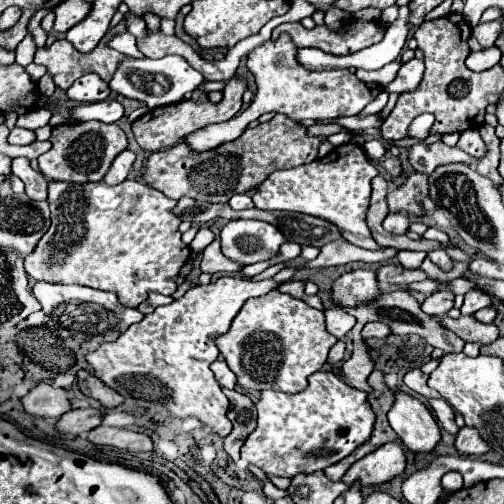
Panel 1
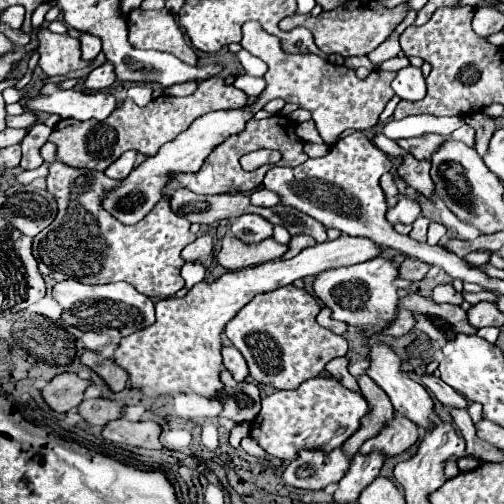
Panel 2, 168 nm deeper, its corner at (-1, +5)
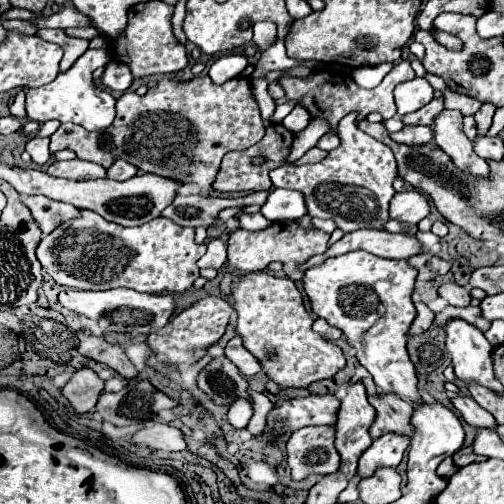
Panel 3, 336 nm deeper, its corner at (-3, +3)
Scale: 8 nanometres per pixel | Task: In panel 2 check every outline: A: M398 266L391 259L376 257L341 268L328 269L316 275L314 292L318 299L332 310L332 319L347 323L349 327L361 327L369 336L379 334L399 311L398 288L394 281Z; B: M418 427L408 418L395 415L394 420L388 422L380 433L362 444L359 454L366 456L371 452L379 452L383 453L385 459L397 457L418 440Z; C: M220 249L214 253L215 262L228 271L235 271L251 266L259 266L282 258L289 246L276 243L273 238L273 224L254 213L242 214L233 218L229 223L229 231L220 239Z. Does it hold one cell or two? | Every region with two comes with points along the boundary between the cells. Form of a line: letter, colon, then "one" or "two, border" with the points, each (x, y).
A: one
B: one
C: two, border (228, 231), (245, 243), (257, 243), (272, 237)

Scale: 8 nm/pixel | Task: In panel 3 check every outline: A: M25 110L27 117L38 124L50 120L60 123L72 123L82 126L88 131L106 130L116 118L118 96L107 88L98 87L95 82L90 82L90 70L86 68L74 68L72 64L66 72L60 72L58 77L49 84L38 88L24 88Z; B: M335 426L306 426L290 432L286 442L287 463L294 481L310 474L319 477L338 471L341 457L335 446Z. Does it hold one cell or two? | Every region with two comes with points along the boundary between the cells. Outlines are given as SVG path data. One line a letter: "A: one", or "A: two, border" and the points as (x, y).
A: one
B: one

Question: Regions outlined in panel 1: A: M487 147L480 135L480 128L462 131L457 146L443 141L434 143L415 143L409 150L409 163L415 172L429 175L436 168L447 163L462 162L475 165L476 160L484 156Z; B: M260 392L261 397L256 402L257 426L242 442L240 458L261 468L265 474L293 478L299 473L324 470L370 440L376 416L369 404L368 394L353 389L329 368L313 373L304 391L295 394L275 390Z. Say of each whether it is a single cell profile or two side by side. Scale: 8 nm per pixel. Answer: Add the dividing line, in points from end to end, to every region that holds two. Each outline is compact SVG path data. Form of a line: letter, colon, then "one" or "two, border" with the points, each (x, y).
A: two, border (455, 146), (458, 146), (476, 159)
B: one

